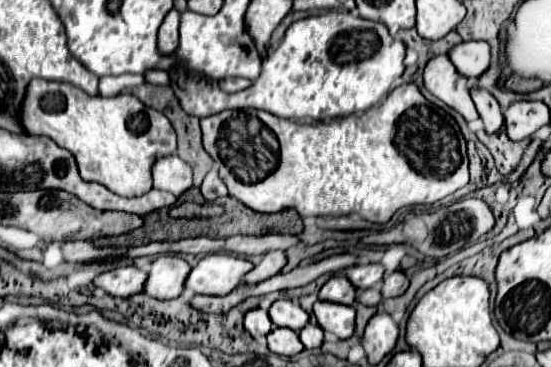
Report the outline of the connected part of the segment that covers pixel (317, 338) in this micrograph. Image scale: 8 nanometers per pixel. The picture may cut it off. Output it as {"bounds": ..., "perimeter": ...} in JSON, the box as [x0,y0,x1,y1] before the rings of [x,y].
{"bounds":[300,323,324,349],"perimeter":[[[308,323],[300,331],[300,341],[306,349],[318,349],[322,345],[322,337],[324,337],[324,331],[318,325],[312,325],[312,323]]]}

